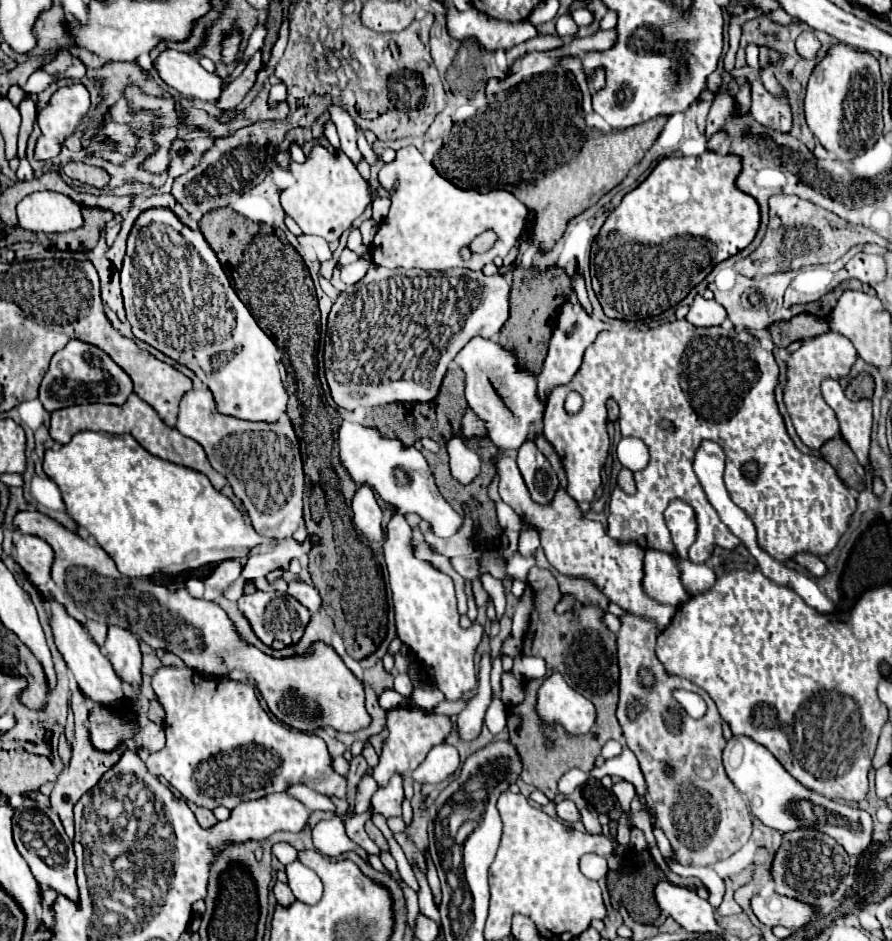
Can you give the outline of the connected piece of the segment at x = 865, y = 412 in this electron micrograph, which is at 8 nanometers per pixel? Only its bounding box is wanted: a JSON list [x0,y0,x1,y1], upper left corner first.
[820,379,872,469]

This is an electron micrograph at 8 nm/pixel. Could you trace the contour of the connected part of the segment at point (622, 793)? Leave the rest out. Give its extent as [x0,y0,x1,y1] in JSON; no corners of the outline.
[612,781,636,815]

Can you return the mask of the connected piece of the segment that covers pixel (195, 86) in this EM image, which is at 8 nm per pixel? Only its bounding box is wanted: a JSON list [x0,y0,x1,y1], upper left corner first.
[154,49,228,103]

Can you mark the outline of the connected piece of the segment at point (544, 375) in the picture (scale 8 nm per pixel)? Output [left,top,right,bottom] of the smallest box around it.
[538,293,610,401]

